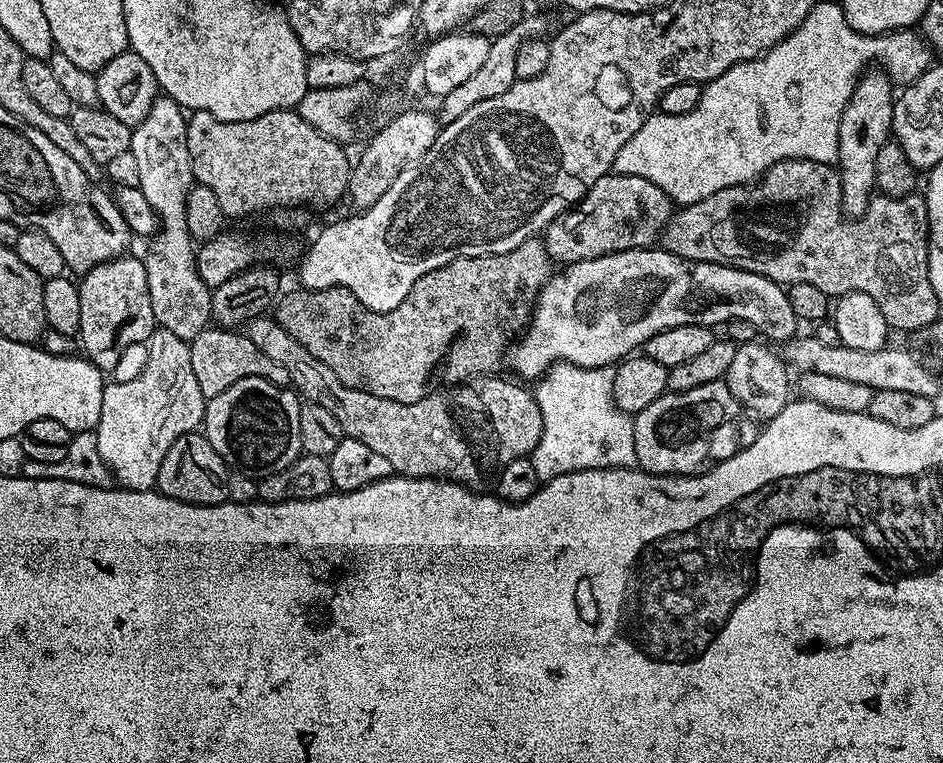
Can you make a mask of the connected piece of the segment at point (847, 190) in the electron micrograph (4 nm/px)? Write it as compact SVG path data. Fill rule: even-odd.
M868 70L854 86L846 110L842 110L842 122L838 126L838 171L842 186L842 206L849 218L861 216L872 201L876 188L874 165L878 153L892 136L892 106L894 85L880 70Z

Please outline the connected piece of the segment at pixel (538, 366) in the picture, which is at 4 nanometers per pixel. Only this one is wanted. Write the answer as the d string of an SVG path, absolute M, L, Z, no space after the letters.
M659 246L635 248L570 264L553 274L540 289L528 327L509 347L506 364L524 382L543 377L553 364L561 362L579 368L606 368L619 364L621 360L643 349L646 341L654 338L654 334L670 326L697 324L712 328L731 320L750 322L750 326L754 326L757 333L768 342L787 342L798 332L798 321L790 306L787 291L770 278L721 264L683 260Z

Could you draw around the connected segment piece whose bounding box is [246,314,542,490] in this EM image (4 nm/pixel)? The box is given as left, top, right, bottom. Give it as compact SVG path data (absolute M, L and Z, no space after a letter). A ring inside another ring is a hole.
M265 314L250 321L246 326L246 335L250 342L254 342L254 346L258 346L258 350L262 350L262 354L266 354L266 358L274 358L278 366L286 366L291 387L305 401L330 410L341 423L344 436L366 442L370 450L375 450L389 460L393 473L401 476L431 476L476 490L484 476L491 477L504 465L514 462L514 458L531 457L542 438L542 410L538 410L535 395L529 389L527 392L523 383L511 384L508 380L499 380L499 375L489 374L463 384L445 386L418 402L390 402L386 398L374 398L374 394L346 386L338 374L330 370L330 366L318 362L318 358L314 358L314 354L310 354L310 350L306 350L298 338L286 334L286 330L282 330L280 323L271 315Z

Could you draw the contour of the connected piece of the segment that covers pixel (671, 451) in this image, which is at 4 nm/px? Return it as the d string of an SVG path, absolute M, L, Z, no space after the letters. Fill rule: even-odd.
M724 380L706 382L685 392L667 391L654 402L650 402L646 410L635 413L632 425L637 465L655 476L701 476L715 464L730 459L735 452L740 451L740 416L742 417L740 403L734 398L734 394L730 394Z

